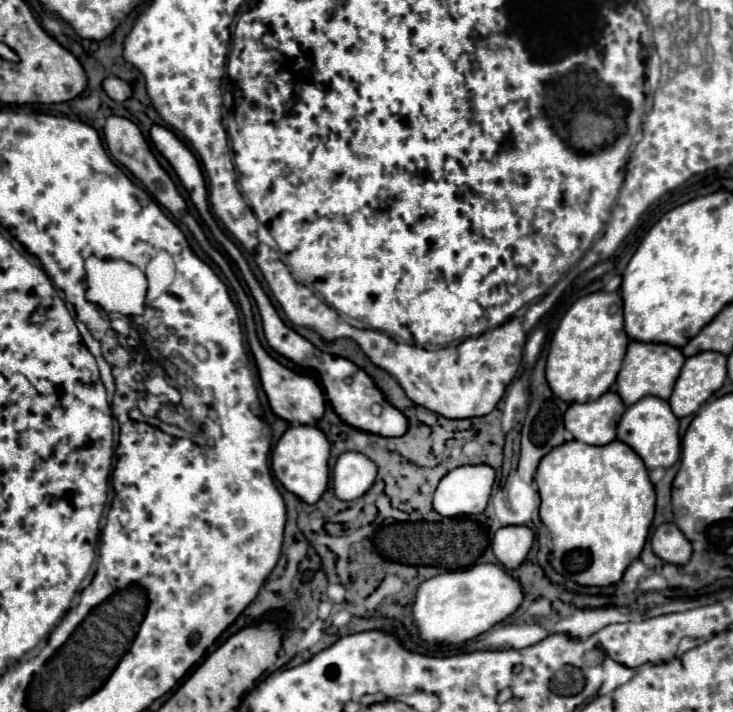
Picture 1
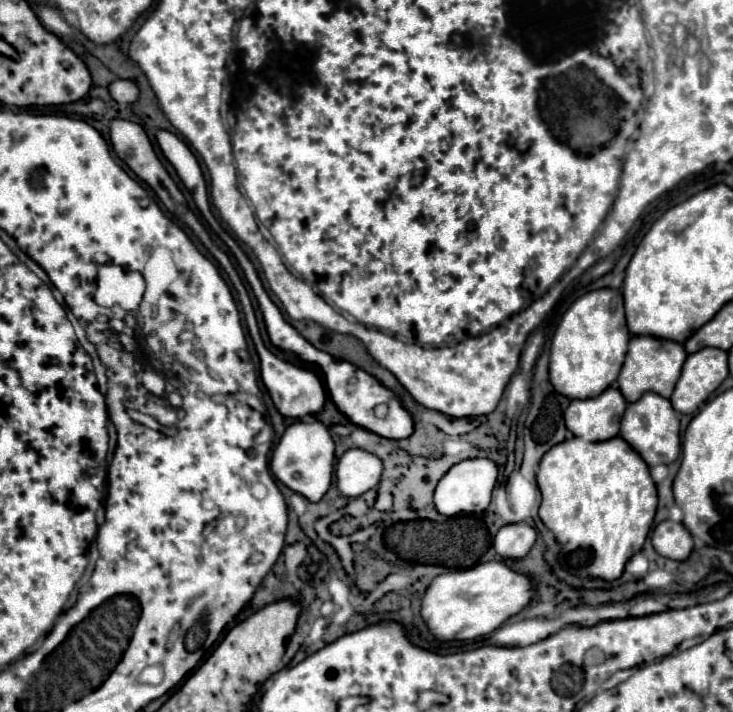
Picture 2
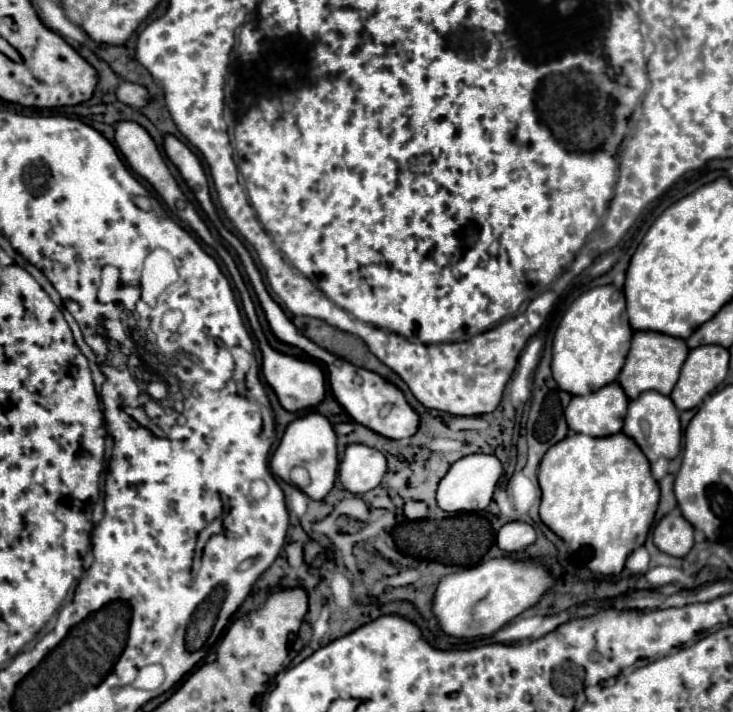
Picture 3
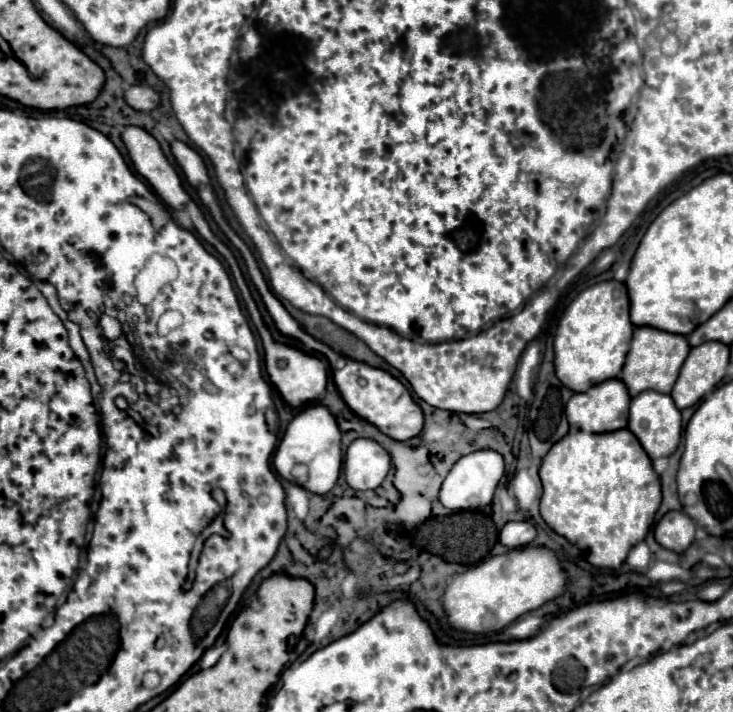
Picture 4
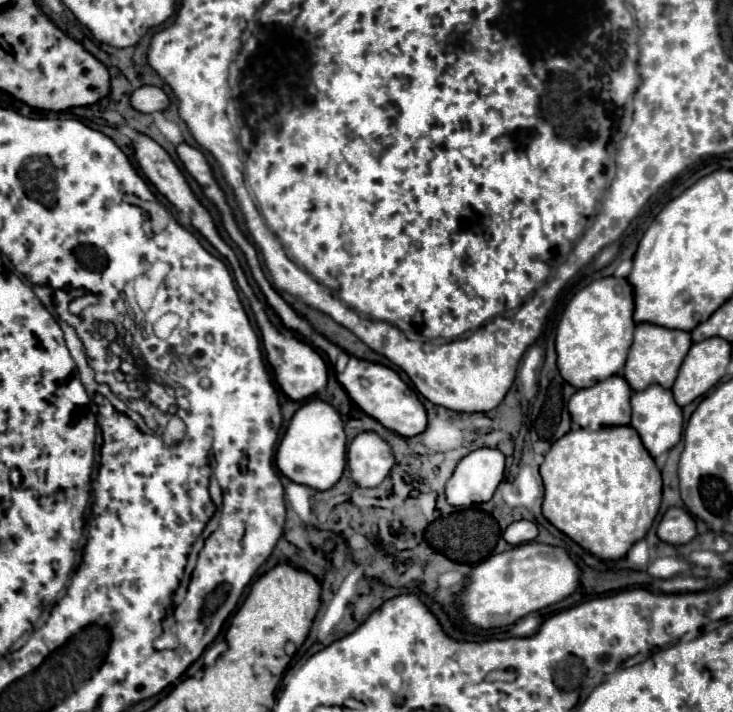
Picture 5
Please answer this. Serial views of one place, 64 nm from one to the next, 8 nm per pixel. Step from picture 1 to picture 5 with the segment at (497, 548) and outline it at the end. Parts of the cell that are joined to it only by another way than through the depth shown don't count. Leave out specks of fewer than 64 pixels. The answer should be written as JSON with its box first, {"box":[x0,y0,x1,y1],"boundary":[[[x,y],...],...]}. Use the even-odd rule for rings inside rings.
{"box":[504,520,538,546],"boundary":[[[518,520],[512,522],[506,530],[504,530],[504,540],[512,546],[520,546],[520,544],[528,544],[538,536],[538,528],[534,522],[528,520]]]}

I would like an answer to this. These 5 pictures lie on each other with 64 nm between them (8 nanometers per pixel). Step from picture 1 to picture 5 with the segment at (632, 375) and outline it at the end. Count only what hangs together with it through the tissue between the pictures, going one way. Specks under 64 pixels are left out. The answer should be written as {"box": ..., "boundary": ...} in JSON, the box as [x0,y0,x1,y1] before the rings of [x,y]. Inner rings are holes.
{"box":[622,324,692,392],"boundary":[[[636,324],[634,344],[628,352],[628,360],[626,360],[622,376],[624,376],[624,380],[628,380],[630,388],[636,392],[644,390],[652,384],[658,384],[658,386],[670,390],[690,346],[692,346],[692,340],[690,340],[688,332],[668,330],[668,328],[654,326],[654,324]]]}

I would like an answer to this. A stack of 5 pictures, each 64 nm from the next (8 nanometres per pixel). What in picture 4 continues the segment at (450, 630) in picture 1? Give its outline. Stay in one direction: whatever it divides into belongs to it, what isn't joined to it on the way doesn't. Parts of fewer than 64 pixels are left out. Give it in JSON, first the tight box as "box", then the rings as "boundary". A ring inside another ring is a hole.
{"box":[440,548,566,634],"boundary":[[[522,548],[510,550],[500,556],[492,556],[454,576],[454,580],[446,586],[440,602],[452,628],[472,634],[486,634],[502,630],[518,616],[540,608],[548,600],[560,596],[566,590],[564,584],[566,572],[562,570],[552,550]]]}

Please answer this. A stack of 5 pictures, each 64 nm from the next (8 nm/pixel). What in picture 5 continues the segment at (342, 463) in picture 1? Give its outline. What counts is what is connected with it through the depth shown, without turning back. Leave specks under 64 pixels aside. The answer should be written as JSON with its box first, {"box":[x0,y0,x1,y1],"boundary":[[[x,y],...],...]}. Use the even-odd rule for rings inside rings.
{"box":[346,432,394,488],"boundary":[[[374,432],[358,434],[346,452],[350,478],[360,488],[378,486],[394,466],[390,446]]]}

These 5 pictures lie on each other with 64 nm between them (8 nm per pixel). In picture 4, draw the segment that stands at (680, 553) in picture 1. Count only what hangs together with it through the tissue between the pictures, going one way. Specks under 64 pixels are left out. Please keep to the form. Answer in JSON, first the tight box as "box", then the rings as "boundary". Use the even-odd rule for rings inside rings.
{"box":[654,510,694,554],"boundary":[[[672,510],[664,514],[664,518],[654,528],[654,538],[662,548],[680,554],[692,544],[694,530],[694,522],[684,512]]]}

